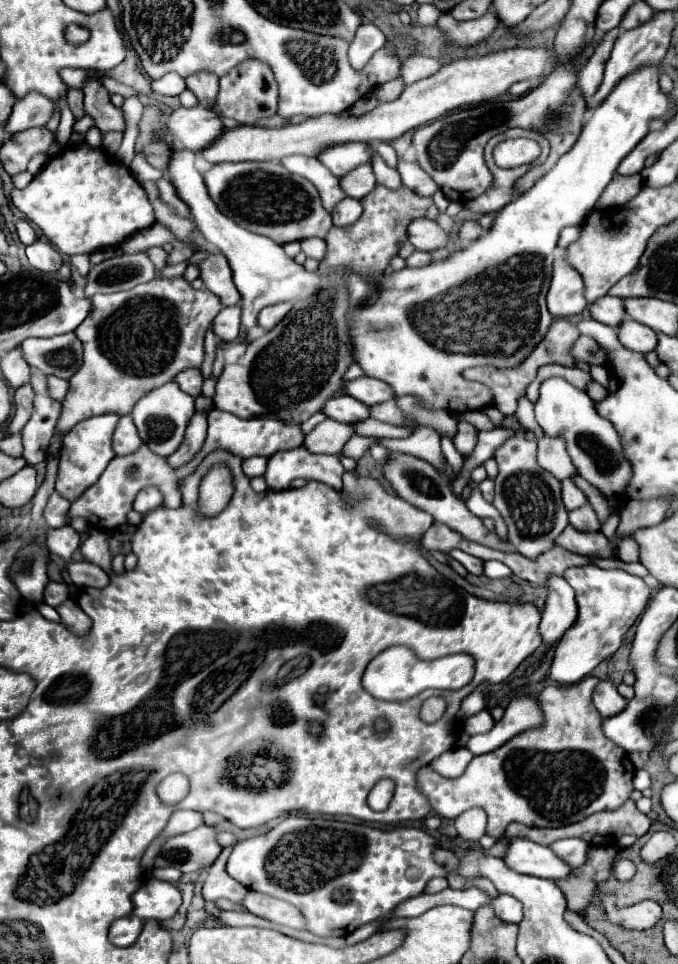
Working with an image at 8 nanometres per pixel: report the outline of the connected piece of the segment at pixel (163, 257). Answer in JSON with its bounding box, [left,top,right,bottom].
[147,248,169,270]

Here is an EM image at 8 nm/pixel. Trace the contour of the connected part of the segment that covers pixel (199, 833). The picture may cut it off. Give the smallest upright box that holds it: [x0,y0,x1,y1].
[155,824,219,872]

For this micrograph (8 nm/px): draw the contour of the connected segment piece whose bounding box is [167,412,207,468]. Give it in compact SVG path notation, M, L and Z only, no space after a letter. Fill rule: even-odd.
M195 412L185 430L183 444L167 458L173 468L181 467L181 464L185 464L201 448L205 440L205 432L207 432L207 412Z

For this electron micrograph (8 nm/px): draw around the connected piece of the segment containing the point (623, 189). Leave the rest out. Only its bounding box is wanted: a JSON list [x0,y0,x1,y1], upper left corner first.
[596,174,641,208]

